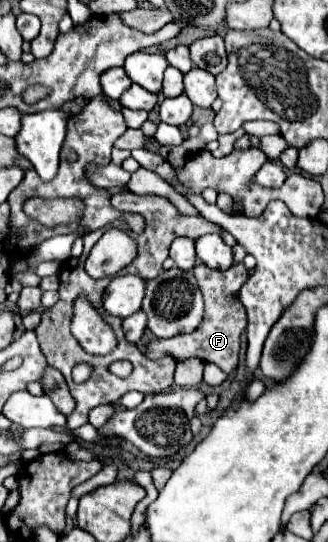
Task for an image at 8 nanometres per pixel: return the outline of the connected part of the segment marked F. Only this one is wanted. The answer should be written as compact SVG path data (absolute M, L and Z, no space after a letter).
M235 263L227 271L213 271L207 269L207 265L195 265L193 269L199 289L205 299L205 317L201 325L189 333L189 335L177 335L171 339L153 339L147 343L145 355L149 359L161 359L165 355L171 355L177 361L185 361L191 357L199 357L201 361L215 363L221 371L233 373L239 365L239 345L241 345L241 333L247 327L247 315L239 301L235 301L235 295L243 287L243 283L249 277L249 271L243 263Z

